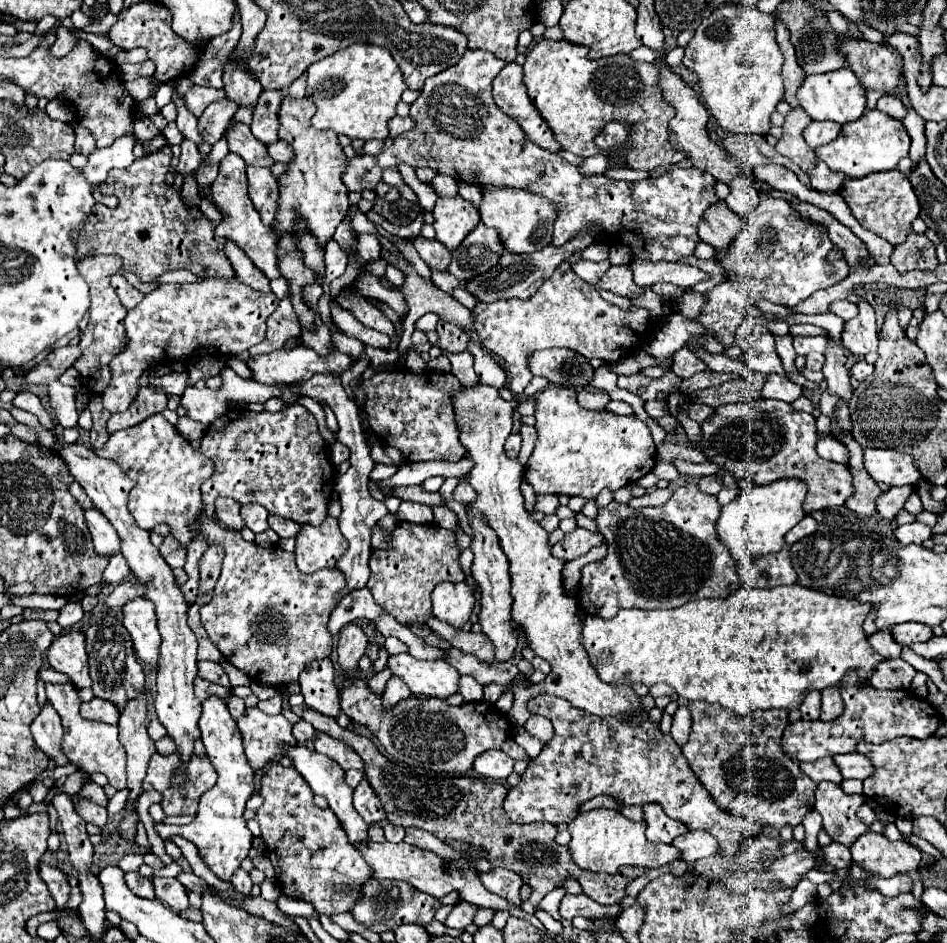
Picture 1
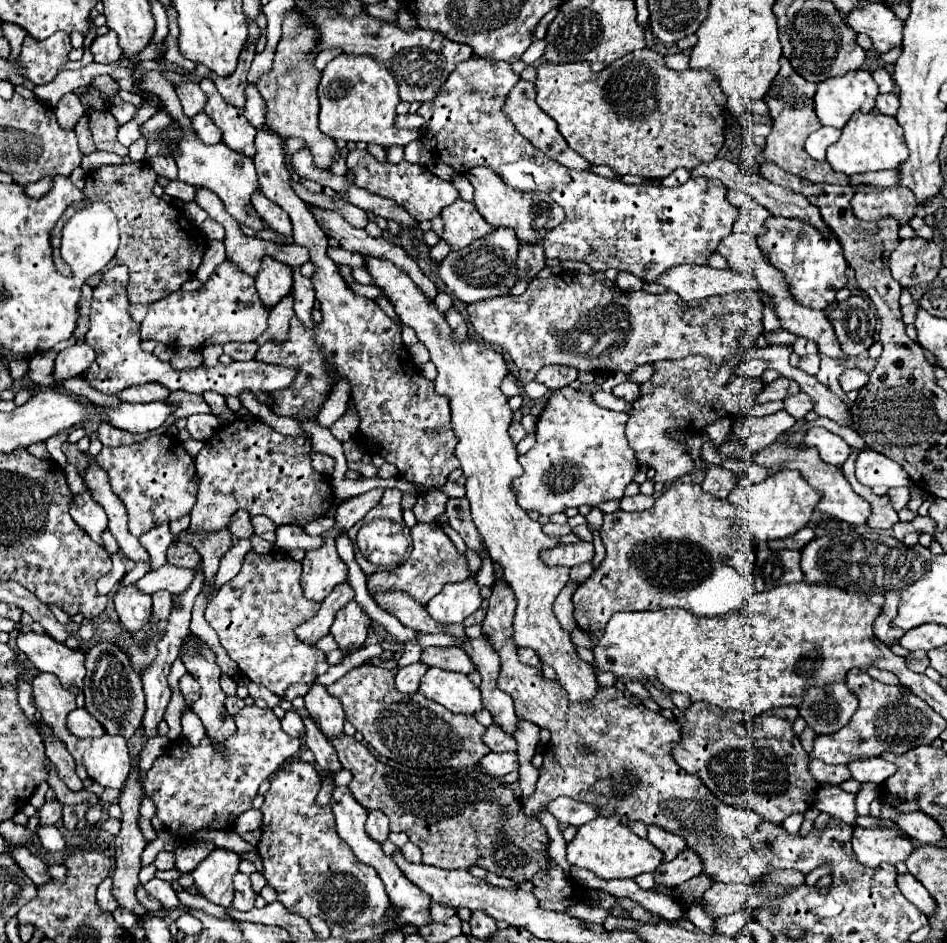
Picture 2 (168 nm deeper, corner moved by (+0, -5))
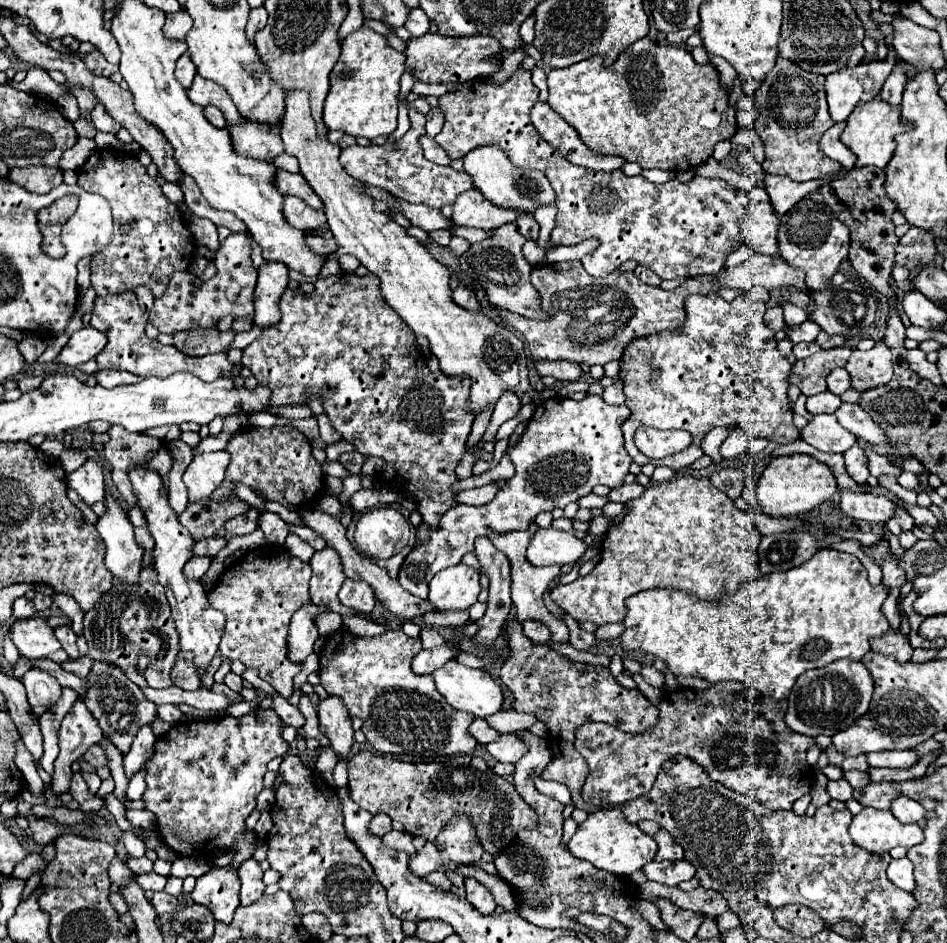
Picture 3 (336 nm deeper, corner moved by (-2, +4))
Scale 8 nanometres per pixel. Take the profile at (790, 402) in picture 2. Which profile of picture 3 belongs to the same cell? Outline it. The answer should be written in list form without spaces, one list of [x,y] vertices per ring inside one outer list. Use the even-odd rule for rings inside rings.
[[[829,391],[813,395],[807,399],[807,411],[811,415],[821,415],[821,413],[835,413],[841,405],[841,399],[837,395],[831,395]]]

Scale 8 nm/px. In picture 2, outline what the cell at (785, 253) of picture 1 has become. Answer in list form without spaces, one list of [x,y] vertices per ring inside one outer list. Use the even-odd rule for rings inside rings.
[[[769,216],[765,220],[765,234],[759,236],[757,240],[763,256],[769,260],[771,266],[783,272],[789,292],[793,298],[809,308],[823,310],[827,304],[835,300],[837,290],[845,288],[847,284],[847,260],[843,258],[843,250],[839,246],[837,238],[823,238],[813,226],[799,222],[799,220],[789,220],[781,216]]]

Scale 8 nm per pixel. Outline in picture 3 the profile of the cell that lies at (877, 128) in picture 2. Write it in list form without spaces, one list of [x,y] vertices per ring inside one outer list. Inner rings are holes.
[[[873,99],[867,103],[857,103],[857,107],[853,109],[853,113],[847,119],[841,141],[857,155],[857,167],[875,165],[879,169],[885,169],[885,165],[889,163],[895,151],[895,135],[901,133],[903,127],[905,125],[901,121],[899,105],[889,105],[883,99]]]

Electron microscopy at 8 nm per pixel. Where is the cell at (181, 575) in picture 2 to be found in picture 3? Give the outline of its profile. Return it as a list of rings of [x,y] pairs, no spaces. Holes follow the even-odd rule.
[[[195,555],[195,557],[187,563],[187,567],[185,567],[185,575],[191,577],[191,579],[201,579],[201,577],[207,573],[211,561],[213,561],[213,559],[207,557],[207,555]]]

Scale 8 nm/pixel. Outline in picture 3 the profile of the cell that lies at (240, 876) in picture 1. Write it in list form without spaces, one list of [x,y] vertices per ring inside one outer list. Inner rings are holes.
[[[247,859],[239,869],[237,869],[237,875],[241,879],[241,903],[243,905],[251,905],[255,903],[263,891],[265,891],[265,885],[263,885],[263,871],[259,867],[259,863],[255,859]]]

